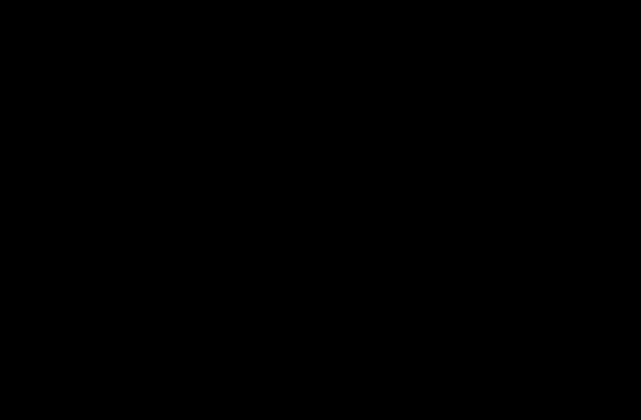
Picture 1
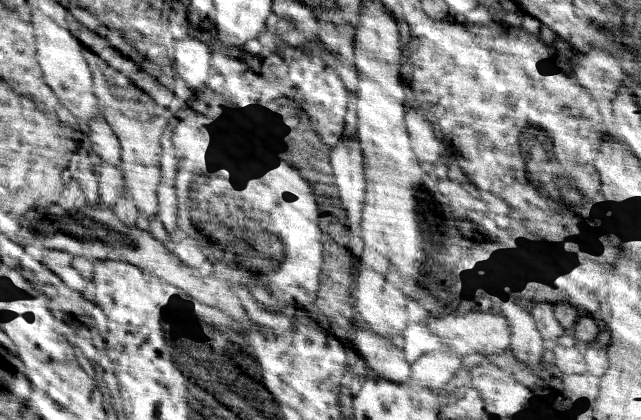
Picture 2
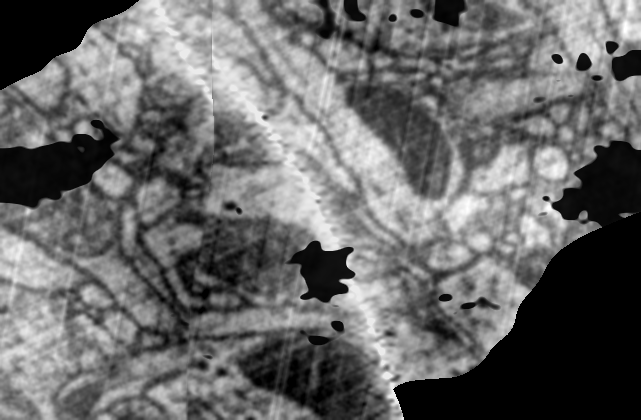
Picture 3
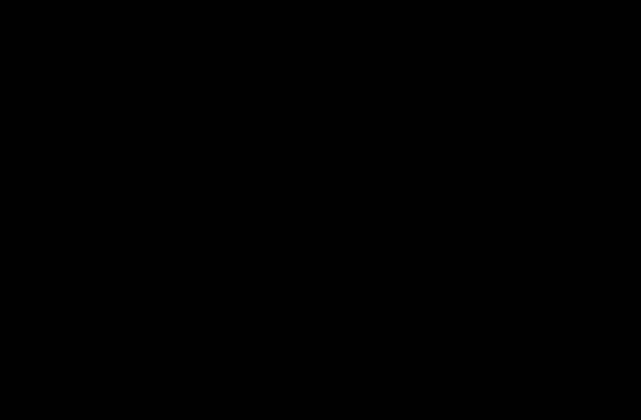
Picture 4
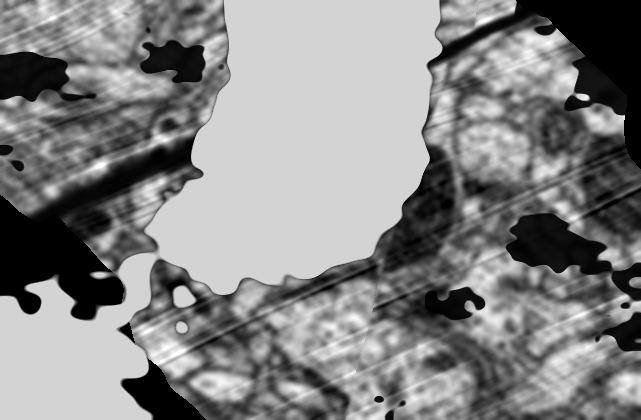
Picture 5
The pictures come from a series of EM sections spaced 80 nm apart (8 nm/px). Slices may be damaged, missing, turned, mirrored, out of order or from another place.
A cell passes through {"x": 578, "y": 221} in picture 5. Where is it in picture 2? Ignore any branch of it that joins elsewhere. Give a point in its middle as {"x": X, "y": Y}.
{"x": 527, "y": 344}

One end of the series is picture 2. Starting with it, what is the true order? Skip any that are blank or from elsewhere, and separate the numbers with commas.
2, 3, 5

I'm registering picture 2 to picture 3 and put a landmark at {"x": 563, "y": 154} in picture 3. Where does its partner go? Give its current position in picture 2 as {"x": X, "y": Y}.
{"x": 546, "y": 353}

